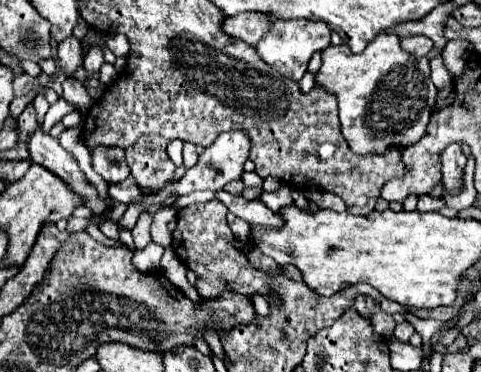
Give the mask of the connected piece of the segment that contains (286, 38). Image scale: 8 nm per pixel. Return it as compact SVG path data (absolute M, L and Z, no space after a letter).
M275 20L269 32L255 44L255 52L263 62L267 62L273 70L299 82L307 70L307 62L315 52L321 52L331 42L331 30L325 22L311 22L311 20Z

